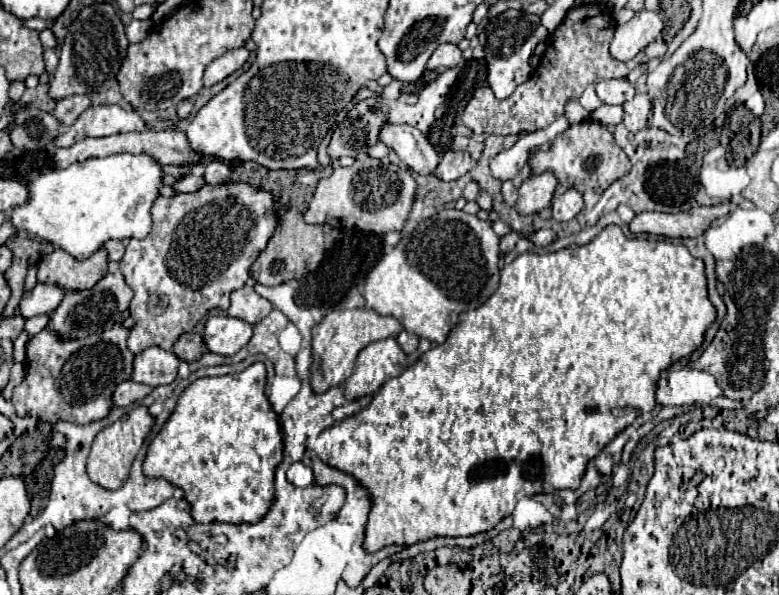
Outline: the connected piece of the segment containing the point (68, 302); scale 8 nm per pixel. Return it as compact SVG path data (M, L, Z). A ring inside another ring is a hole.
M108 262L108 274L100 282L96 282L96 286L82 292L66 292L60 306L52 312L48 326L56 330L62 338L84 338L88 334L100 334L106 328L112 328L120 314L128 310L132 294L132 288L126 284L120 272L120 264Z

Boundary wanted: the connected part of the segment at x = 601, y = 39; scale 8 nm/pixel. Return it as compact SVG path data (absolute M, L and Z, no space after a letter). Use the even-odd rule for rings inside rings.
M584 4L572 8L564 22L552 32L552 40L548 42L536 72L506 100L498 100L488 86L478 88L462 112L464 124L474 134L522 134L546 128L554 118L564 114L566 100L580 98L588 84L602 78L624 78L634 66L646 62L644 52L630 62L616 62L610 58L608 46L612 34L612 14L606 6Z

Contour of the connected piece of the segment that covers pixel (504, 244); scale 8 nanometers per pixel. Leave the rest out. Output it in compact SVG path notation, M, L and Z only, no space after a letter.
M512 231L509 234L500 238L500 252L501 254L506 254L513 250L520 238L520 234L516 231Z

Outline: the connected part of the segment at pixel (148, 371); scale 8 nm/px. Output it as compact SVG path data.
M158 346L146 348L134 358L132 380L140 384L148 384L152 388L160 384L170 384L178 374L178 356L174 352L166 352Z

